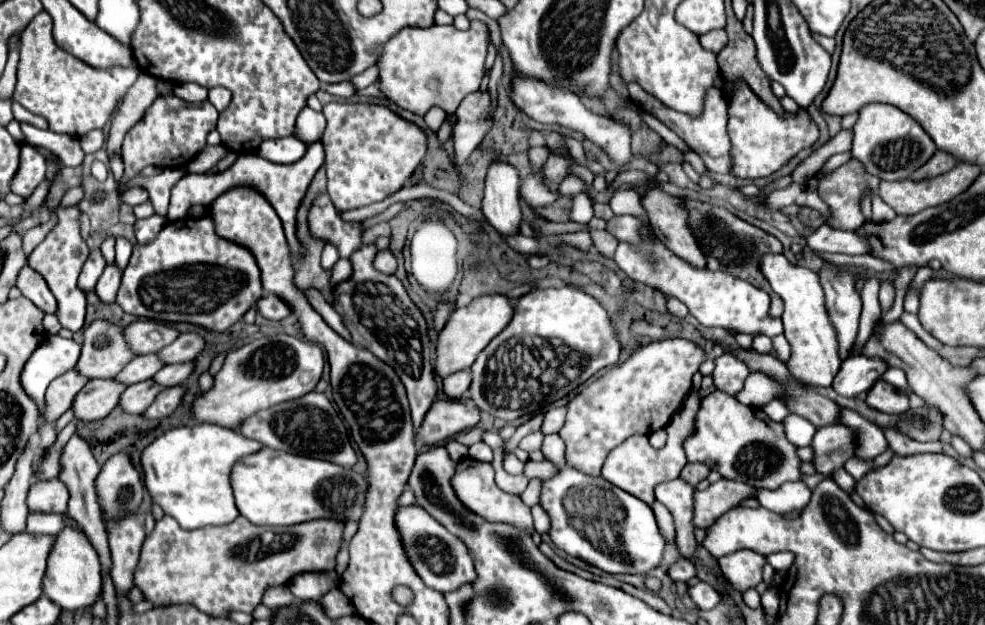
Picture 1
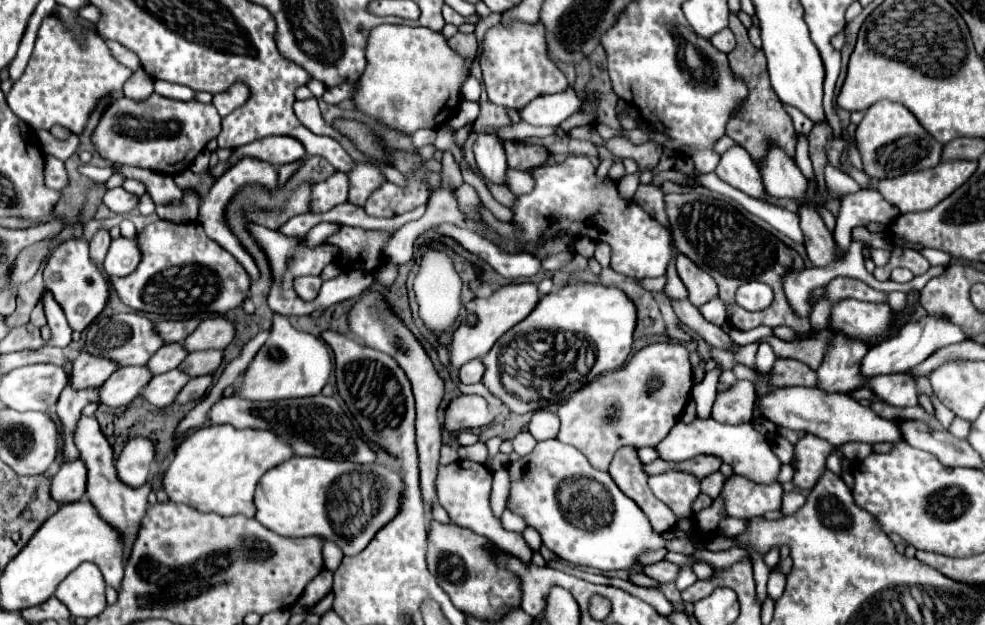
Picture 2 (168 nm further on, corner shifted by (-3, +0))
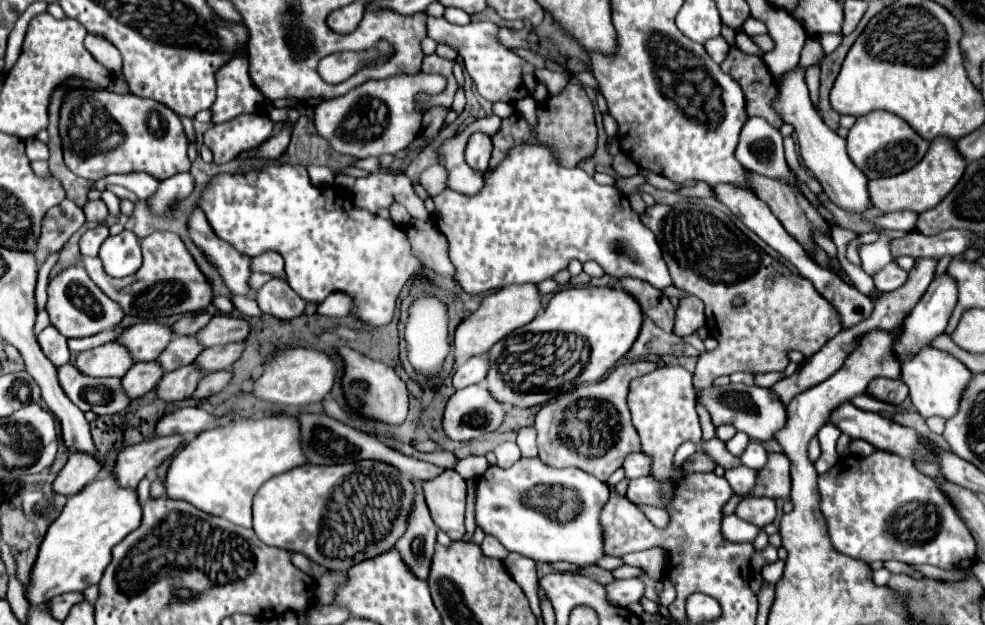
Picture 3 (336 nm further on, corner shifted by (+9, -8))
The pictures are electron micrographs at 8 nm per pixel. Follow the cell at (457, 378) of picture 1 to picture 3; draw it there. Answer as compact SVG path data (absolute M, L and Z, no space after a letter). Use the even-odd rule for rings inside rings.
M473 356L455 370L453 386L455 390L461 390L471 384L481 384L485 376L487 376L487 356Z

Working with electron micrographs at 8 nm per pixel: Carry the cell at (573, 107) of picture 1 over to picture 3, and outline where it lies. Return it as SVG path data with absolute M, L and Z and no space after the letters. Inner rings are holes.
M429 18L427 20L427 32L429 38L433 38L439 44L447 44L457 50L457 54L463 58L463 64L469 72L469 76L475 82L477 92L489 100L489 102L517 102L527 96L533 96L537 88L535 78L535 66L517 56L511 48L503 46L497 38L499 26L493 22L471 22L465 26L457 26L447 22L445 18Z

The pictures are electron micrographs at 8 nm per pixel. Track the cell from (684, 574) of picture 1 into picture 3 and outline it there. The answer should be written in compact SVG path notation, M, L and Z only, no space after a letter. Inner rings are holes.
M627 578L627 580L613 580L605 586L607 598L611 604L625 608L631 602L637 602L645 594L645 584L639 578Z

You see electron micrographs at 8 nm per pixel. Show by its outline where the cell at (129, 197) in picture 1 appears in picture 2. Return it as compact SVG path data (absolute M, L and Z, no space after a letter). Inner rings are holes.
M123 188L107 190L107 194L103 196L103 204L115 214L129 214L131 210L135 210L137 202L139 202L139 196L133 196Z

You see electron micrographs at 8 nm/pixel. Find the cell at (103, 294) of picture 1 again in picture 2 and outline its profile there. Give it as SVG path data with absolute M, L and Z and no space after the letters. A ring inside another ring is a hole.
M119 236L111 242L103 266L107 276L127 276L139 266L139 260L141 260L141 250L137 236L133 238Z

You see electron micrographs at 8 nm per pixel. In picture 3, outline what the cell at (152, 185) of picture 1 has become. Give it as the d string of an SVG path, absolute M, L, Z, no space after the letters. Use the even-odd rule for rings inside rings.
M69 266L61 270L55 278L51 278L47 286L47 296L47 314L51 326L55 326L65 338L93 336L101 330L117 326L125 316L123 310L95 286L95 282L87 276L85 268L81 266Z

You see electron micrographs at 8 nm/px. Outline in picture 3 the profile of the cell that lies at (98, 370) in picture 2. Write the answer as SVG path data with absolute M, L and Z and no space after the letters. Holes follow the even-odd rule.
M103 344L93 350L85 350L77 356L75 368L87 376L105 378L105 376L123 376L133 366L131 356L119 344Z

